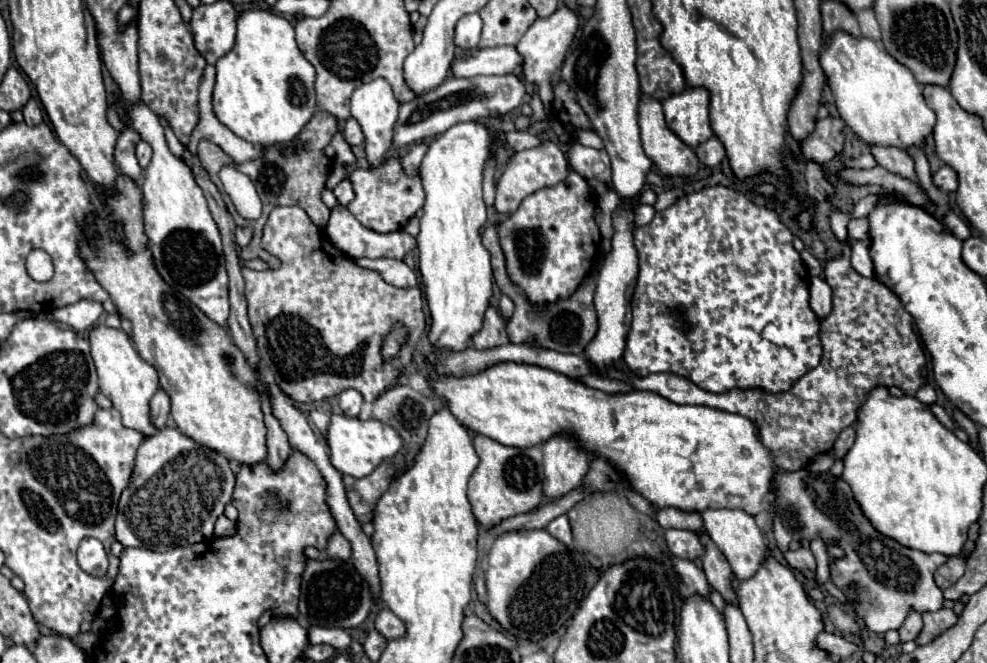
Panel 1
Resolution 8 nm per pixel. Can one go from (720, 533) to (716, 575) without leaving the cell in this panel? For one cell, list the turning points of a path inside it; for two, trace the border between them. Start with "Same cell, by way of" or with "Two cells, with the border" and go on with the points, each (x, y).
Two cells, with the border (704, 532), (711, 537), (715, 546), (725, 555), (733, 575)

